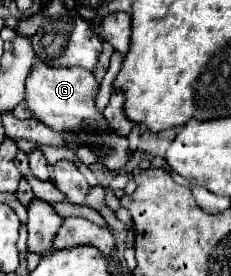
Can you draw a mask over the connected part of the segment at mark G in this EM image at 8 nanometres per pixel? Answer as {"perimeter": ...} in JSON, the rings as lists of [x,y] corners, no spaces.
{"perimeter":[[[37,62],[31,68],[31,74],[27,76],[25,102],[29,110],[35,114],[35,118],[55,132],[63,132],[83,140],[83,146],[91,148],[107,170],[119,172],[133,158],[133,152],[127,148],[127,136],[115,134],[109,126],[103,128],[103,112],[95,106],[97,96],[99,96],[99,82],[87,70],[51,68]]]}

